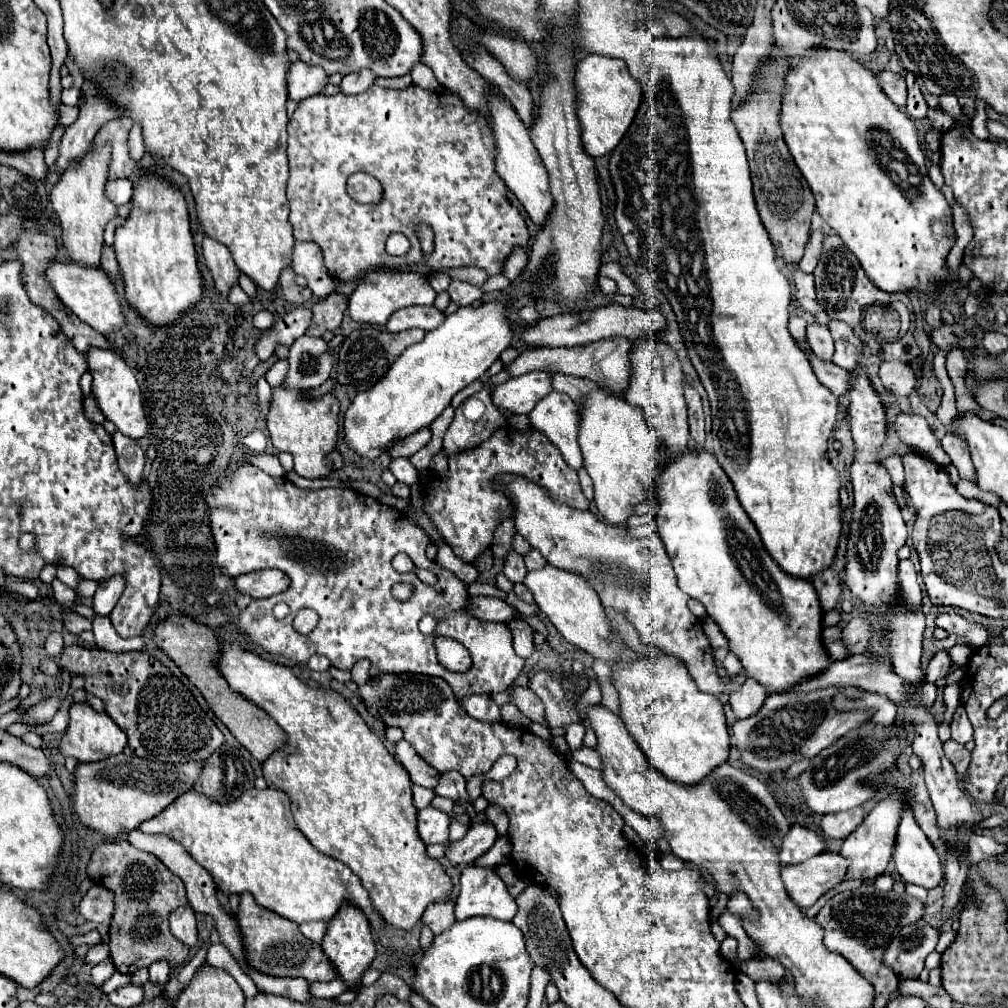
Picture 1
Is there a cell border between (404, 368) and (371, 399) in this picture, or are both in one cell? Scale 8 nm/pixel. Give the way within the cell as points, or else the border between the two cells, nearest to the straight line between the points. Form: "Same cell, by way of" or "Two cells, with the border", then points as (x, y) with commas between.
Same cell, by way of (393, 380)

